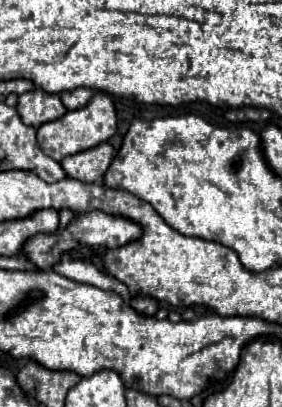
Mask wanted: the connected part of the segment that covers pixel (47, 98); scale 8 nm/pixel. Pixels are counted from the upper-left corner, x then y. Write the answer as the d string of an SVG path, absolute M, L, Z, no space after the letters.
M40 88L18 96L16 110L18 110L22 122L30 124L32 128L40 128L42 124L58 120L66 114L66 108L56 94L48 94Z

